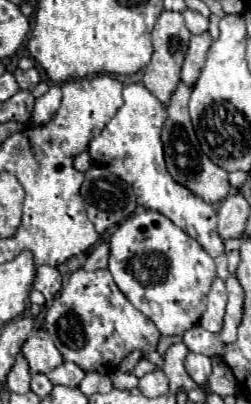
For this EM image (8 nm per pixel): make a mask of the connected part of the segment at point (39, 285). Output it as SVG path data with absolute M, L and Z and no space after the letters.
M37 266L35 284L33 284L39 292L43 292L46 303L45 308L49 307L49 304L53 302L55 294L61 289L61 274L57 268L53 266Z

